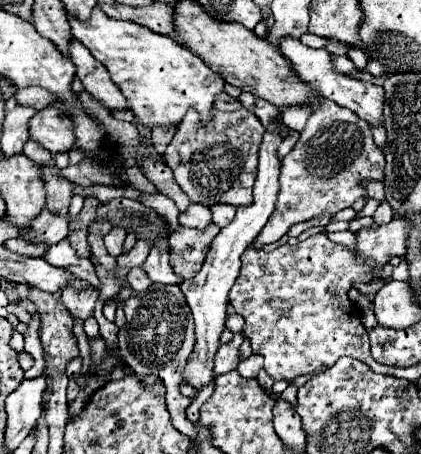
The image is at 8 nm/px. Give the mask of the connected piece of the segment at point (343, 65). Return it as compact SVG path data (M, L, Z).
M334 55L332 57L332 65L338 73L344 73L344 75L350 75L350 73L358 73L358 67L354 67L354 63L346 57L346 55Z

